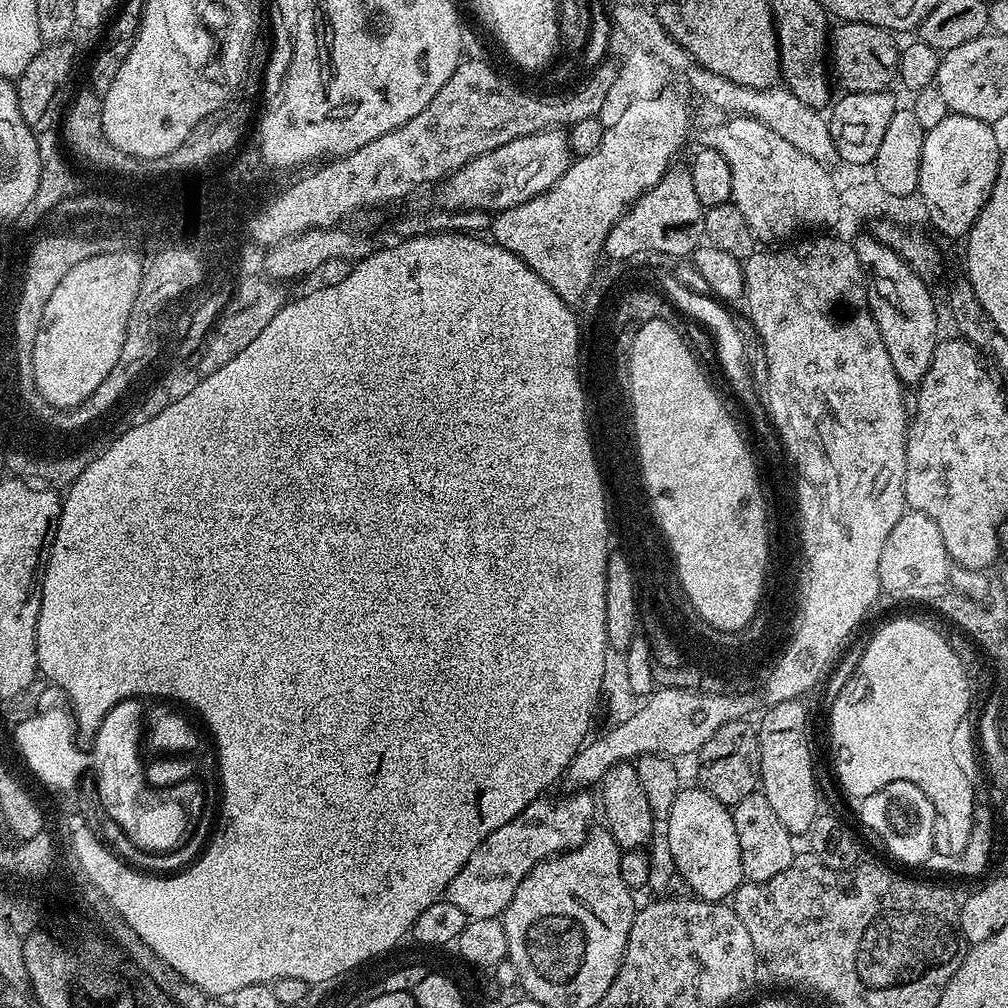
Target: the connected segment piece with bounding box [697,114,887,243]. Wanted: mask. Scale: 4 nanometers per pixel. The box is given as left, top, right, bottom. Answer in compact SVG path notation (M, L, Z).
M731 115L728 121L718 126L710 126L702 131L697 143L705 148L715 148L726 158L733 179L731 187L733 203L750 226L753 236L761 243L770 240L778 242L798 230L816 230L818 226L834 226L838 222L867 220L874 211L884 210L887 191L878 183L878 176L872 164L841 163L830 169L827 165L814 161L797 150L793 144L770 130L768 126L746 115Z

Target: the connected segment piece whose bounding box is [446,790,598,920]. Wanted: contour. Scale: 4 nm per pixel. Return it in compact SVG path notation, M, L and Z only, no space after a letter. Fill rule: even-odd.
M572 790L567 794L569 796L549 795L535 800L522 810L522 814L506 822L506 826L498 826L498 830L466 858L466 866L454 874L446 899L465 912L469 920L503 917L510 906L510 898L514 898L514 890L518 890L522 878L526 878L536 864L550 856L569 852L588 837L594 824L592 815L598 812L597 801L588 790Z

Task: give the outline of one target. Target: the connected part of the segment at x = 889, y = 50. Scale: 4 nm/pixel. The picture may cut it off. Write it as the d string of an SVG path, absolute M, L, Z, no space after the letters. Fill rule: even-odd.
M840 22L830 32L830 72L841 84L844 92L883 92L889 87L891 80L897 79L896 71L900 61L900 48L896 44L897 37L884 28L870 26L862 22Z

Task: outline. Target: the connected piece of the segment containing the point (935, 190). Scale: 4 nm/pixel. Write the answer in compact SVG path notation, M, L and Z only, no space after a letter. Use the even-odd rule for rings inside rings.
M949 114L946 118L942 118L942 122L938 122L938 126L929 128L924 133L918 200L924 203L924 212L928 215L927 223L936 232L940 231L941 237L967 237L972 223L976 221L982 210L982 206L986 206L986 202L990 198L1002 155L1000 140L992 128L995 127L986 120Z

